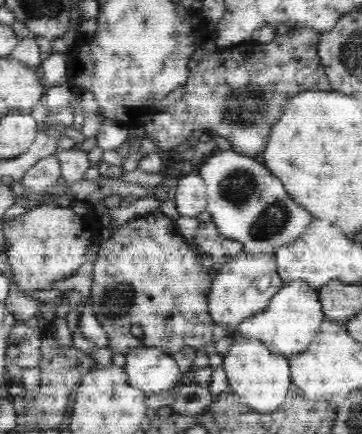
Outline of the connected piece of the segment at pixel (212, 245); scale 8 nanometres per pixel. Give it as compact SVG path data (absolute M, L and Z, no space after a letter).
M212 221L207 224L201 222L194 241L203 254L213 259L217 267L220 263L225 263L243 252L243 244L222 236Z

